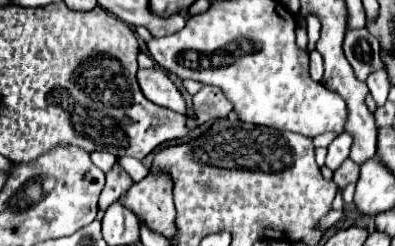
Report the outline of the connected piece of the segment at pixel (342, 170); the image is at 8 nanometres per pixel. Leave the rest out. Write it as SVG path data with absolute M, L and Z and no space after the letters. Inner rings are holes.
M348 158L348 160L342 162L340 168L334 172L334 178L332 178L332 180L338 184L338 188L344 188L344 186L348 186L348 184L356 184L356 180L358 180L358 170L360 170L360 166L354 164L354 162Z

